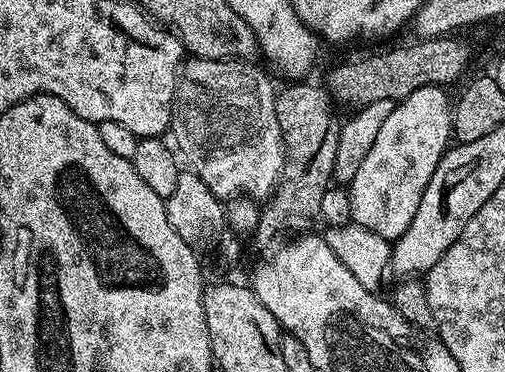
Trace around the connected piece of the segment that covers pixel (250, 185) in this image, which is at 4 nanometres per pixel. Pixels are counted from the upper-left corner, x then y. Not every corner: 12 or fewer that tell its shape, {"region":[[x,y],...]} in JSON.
{"region":[[190,57],[172,141],[222,200],[285,167],[278,91],[255,63]]}

